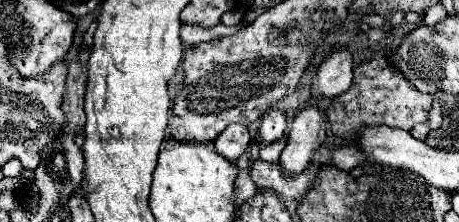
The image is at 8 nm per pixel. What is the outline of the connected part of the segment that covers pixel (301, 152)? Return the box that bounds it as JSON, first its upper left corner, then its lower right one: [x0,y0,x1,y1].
[279,105,325,177]

